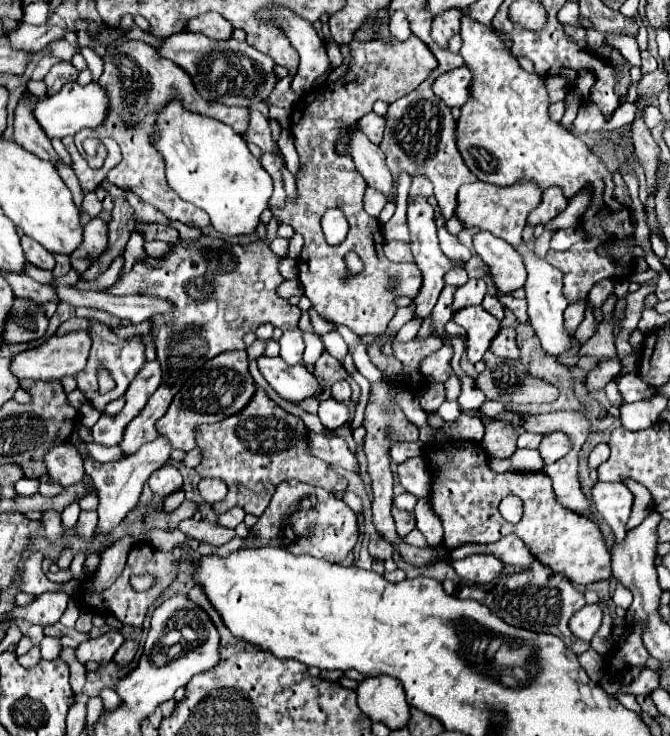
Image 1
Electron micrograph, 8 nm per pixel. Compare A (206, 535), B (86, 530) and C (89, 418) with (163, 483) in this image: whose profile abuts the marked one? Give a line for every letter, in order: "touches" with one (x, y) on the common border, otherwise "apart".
A: apart
B: apart
C: apart

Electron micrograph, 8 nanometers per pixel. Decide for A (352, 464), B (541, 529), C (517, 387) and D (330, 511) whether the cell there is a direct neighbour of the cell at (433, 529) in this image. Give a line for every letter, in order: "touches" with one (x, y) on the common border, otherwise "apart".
A: apart
B: touches (439, 518)
C: apart
D: apart

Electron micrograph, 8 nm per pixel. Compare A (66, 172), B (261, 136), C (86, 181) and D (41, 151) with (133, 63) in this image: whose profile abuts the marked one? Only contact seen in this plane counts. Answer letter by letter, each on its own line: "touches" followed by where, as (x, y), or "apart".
A: apart
B: touches (248, 122)
C: touches (75, 144)
D: apart

